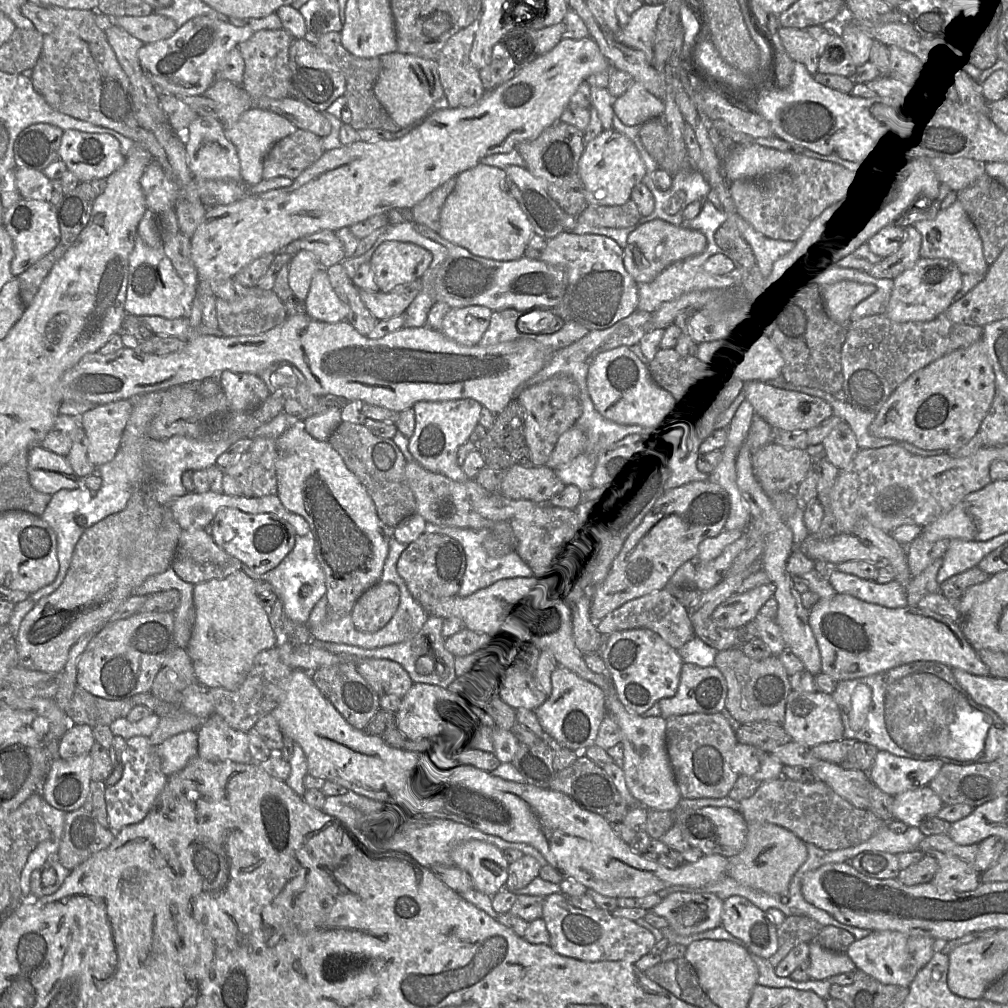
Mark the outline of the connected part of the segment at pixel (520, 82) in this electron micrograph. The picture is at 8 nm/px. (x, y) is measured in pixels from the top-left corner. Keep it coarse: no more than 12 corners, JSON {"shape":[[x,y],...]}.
{"shape":[[563,37],[472,106],[401,138],[325,151],[289,187],[209,207],[190,238],[211,282],[318,231],[411,210],[560,121],[610,71]]}

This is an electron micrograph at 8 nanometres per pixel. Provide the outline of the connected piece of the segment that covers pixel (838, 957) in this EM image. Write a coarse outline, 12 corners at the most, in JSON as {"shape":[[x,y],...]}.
{"shape":[[810,942],[812,980],[856,970],[846,953]]}

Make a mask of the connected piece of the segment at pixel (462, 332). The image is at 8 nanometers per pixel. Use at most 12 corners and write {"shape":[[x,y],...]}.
{"shape":[[478,305],[451,308],[439,330],[477,345],[492,313]]}

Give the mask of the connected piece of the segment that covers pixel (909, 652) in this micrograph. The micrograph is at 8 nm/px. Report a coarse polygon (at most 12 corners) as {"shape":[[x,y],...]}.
{"shape":[[844,593],[809,624],[842,682],[916,661],[989,669],[953,622]]}

